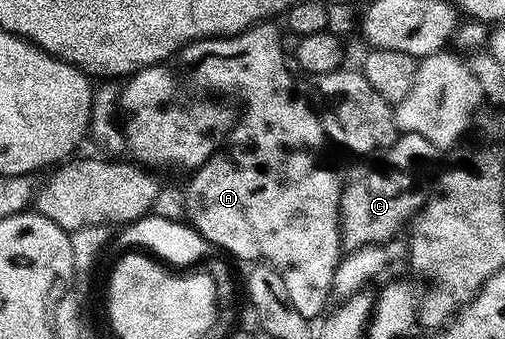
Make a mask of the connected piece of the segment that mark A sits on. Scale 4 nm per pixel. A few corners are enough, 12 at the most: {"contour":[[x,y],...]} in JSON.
{"contour":[[279,30],[177,55],[243,110],[185,218],[328,309],[343,178]]}

